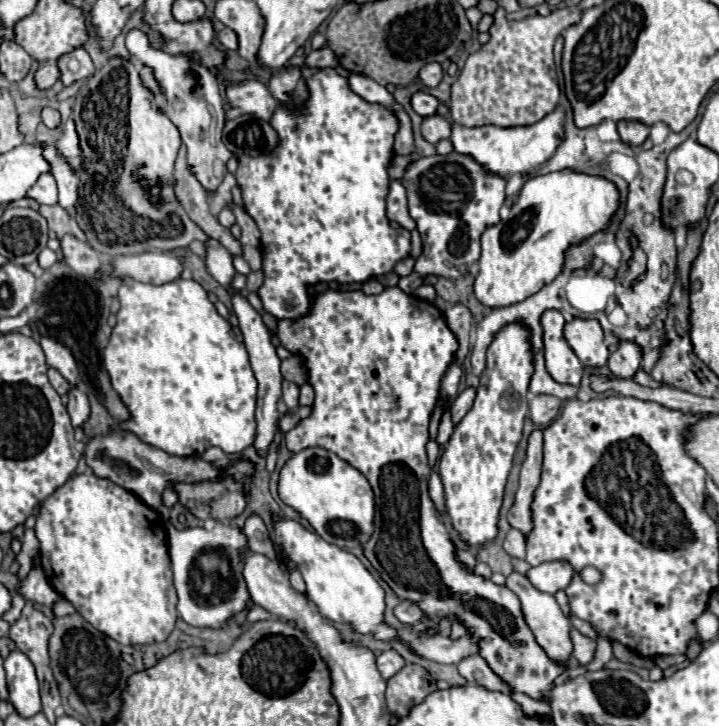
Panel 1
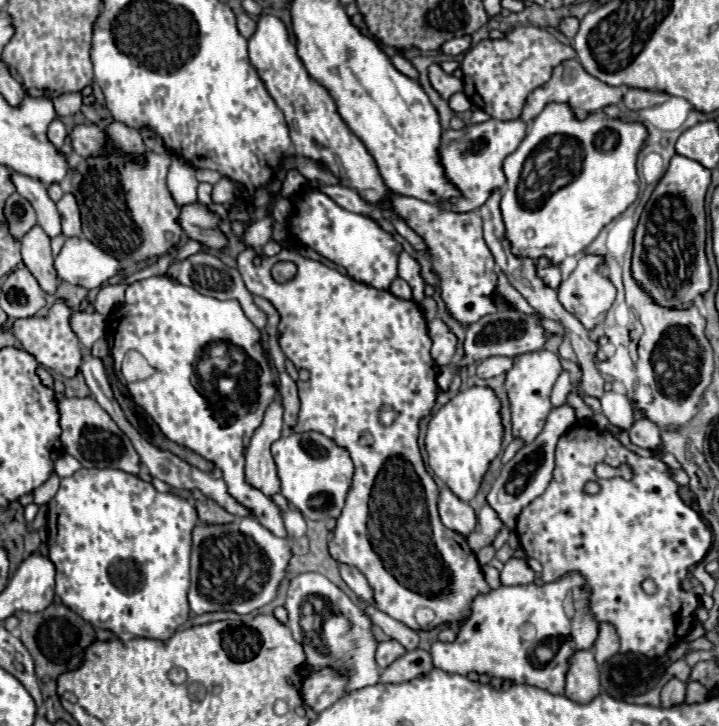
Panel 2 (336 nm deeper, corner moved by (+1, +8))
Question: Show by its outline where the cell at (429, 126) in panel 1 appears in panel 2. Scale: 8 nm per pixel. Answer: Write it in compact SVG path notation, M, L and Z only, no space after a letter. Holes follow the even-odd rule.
M432 64L432 66L428 68L428 72L430 72L430 82L432 82L432 86L440 92L440 96L442 96L444 100L448 100L452 94L464 90L462 80L456 78L456 76L452 76L452 74L446 74L446 72L440 68L440 64Z

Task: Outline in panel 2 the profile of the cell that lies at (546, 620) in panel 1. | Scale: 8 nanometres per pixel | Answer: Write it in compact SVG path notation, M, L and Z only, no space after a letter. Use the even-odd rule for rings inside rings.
M576 652L570 660L570 670L566 676L566 696L578 704L588 704L588 700L600 694L598 668L592 652Z

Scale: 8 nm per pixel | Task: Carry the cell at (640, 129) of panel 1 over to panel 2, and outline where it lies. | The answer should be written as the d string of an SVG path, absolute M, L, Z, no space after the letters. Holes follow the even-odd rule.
M626 88L622 102L630 110L642 110L642 108L658 106L658 104L666 102L668 98L670 98L668 92L648 92L648 90L640 90L640 88Z

